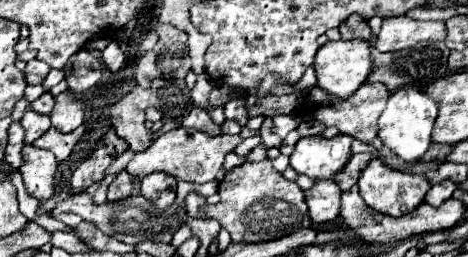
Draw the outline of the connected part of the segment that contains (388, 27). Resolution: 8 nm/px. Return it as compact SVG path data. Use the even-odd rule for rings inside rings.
M408 16L384 18L382 30L374 42L380 52L396 52L418 42L440 42L446 38L444 22L420 22Z

